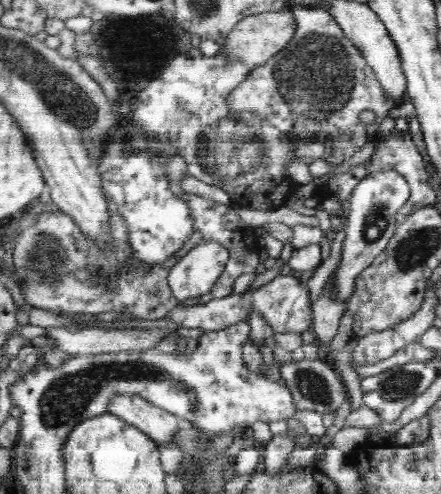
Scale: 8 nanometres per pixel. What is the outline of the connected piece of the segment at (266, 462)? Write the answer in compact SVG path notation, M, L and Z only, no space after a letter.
M295 430L287 434L272 436L270 442L263 447L263 473L269 476L279 475L282 466L287 463L287 456L298 448Z

